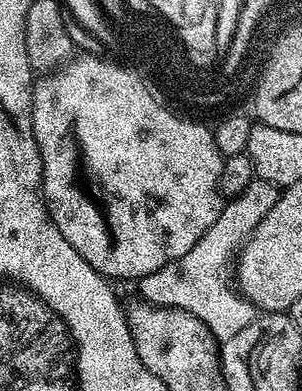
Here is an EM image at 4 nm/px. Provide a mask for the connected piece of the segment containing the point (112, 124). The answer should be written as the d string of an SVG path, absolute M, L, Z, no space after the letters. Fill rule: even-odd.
M81 53L70 58L68 63L58 67L56 71L42 74L33 84L33 132L35 133L37 148L41 154L41 163L47 163L47 171L59 169L61 165L67 165L71 159L75 163L77 161L77 147L79 147L77 143L83 145L85 157L81 157L81 159L85 159L91 173L77 173L79 167L75 165L73 167L75 179L77 181L87 181L87 183L79 183L79 187L85 191L85 195L89 199L95 201L95 209L101 215L105 233L107 233L107 207L109 207L109 217L111 217L111 225L113 225L113 231L115 231L115 241L111 241L111 239L83 239L83 225L77 225L77 248L75 248L75 253L79 253L79 257L83 257L83 261L87 261L87 265L91 265L91 269L95 269L110 281L118 281L117 279L139 281L147 273L155 273L159 269L163 269L163 265L183 257L183 253L187 253L187 249L191 249L191 245L195 245L195 241L199 241L199 237L203 237L203 233L207 233L207 229L211 229L211 225L215 225L215 217L219 217L223 206L223 196L219 189L219 173L223 169L225 161L215 145L212 130L204 122L169 119L169 115L165 115L165 111L157 111L157 103L153 103L153 99L149 99L149 95L145 95L145 91L141 91L141 83L137 83L133 73L118 70L105 60L101 61L96 67L93 60L87 60ZM91 179L99 179L101 181L99 187L91 185L89 183Z

